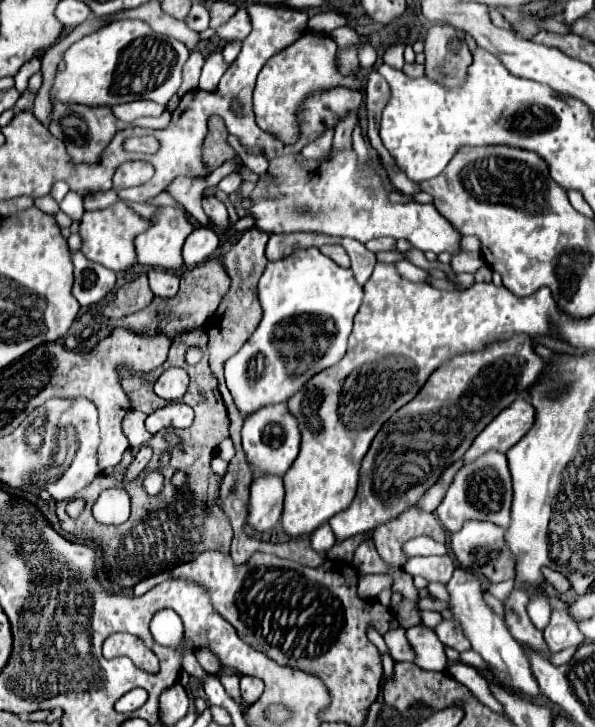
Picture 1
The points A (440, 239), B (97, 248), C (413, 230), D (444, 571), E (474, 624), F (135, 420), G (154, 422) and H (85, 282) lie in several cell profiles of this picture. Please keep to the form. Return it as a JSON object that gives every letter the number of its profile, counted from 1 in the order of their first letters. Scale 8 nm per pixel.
{"A":1,"B":2,"C":1,"D":3,"E":4,"F":5,"G":6,"H":7}

